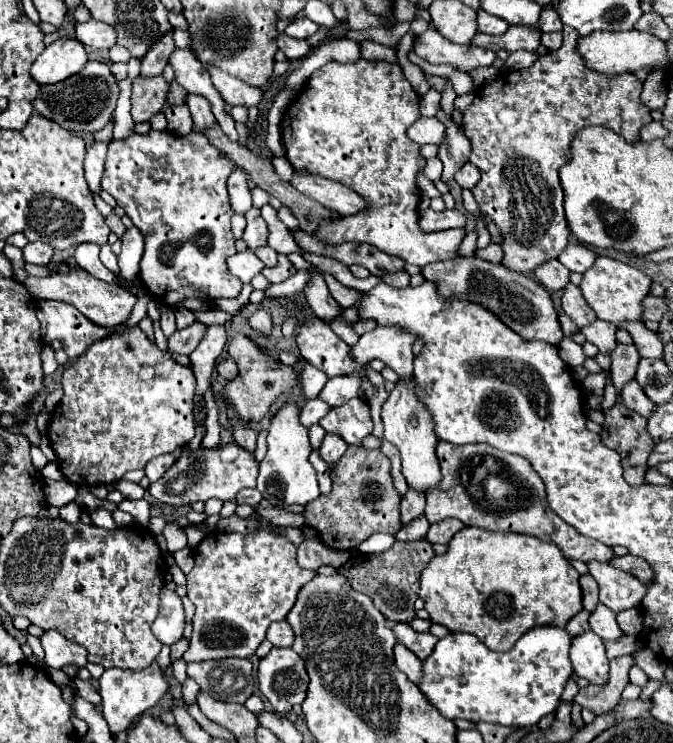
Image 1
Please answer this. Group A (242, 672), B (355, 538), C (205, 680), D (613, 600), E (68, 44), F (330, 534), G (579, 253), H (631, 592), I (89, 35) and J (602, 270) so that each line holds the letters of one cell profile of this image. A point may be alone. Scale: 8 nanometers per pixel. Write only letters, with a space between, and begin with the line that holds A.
A C
B F
D H
E
G
I
J

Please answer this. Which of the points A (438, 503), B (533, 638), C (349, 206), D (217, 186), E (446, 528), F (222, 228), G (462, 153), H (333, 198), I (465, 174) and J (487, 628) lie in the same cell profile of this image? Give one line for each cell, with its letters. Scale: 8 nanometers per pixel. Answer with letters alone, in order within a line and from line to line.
A
B
C H
D F
E
G
I
J

